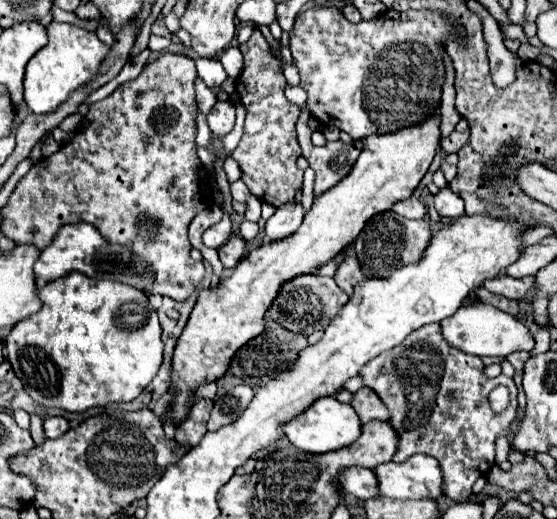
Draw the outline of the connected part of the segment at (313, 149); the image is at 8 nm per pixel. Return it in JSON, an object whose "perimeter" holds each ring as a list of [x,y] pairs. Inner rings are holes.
{"perimeter":[[[326,142],[324,146],[304,146],[304,156],[310,162],[310,168],[316,172],[314,182],[314,196],[320,196],[334,188],[348,170],[352,170],[354,162],[358,160],[362,146],[358,144],[344,144],[344,142]]]}

